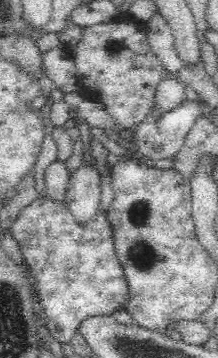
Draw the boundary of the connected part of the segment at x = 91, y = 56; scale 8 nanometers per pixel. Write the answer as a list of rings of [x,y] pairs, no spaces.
[[[130,20],[100,23],[81,29],[78,43],[70,47],[80,79],[80,91],[87,99],[101,101],[104,108],[128,132],[147,121],[155,107],[155,91],[166,73],[146,42],[146,25]]]

